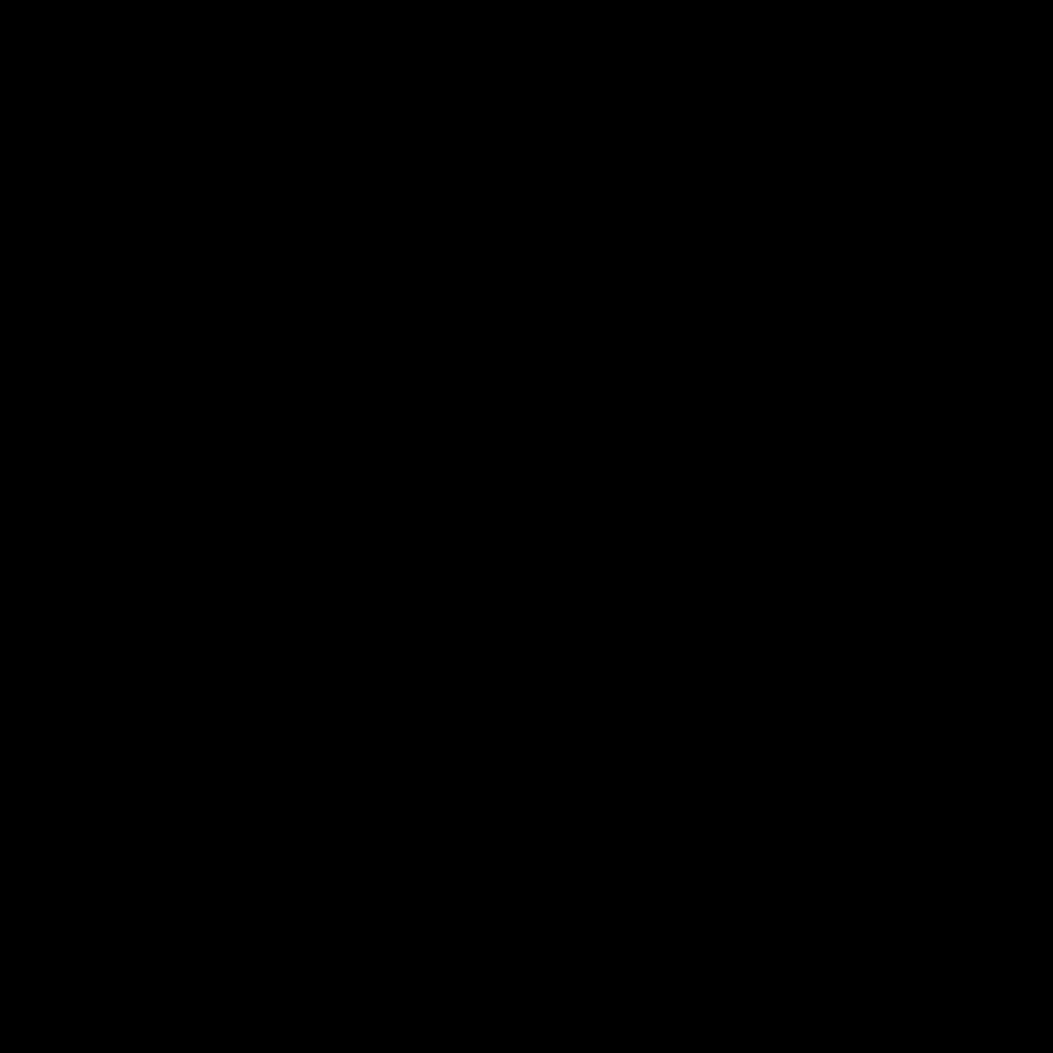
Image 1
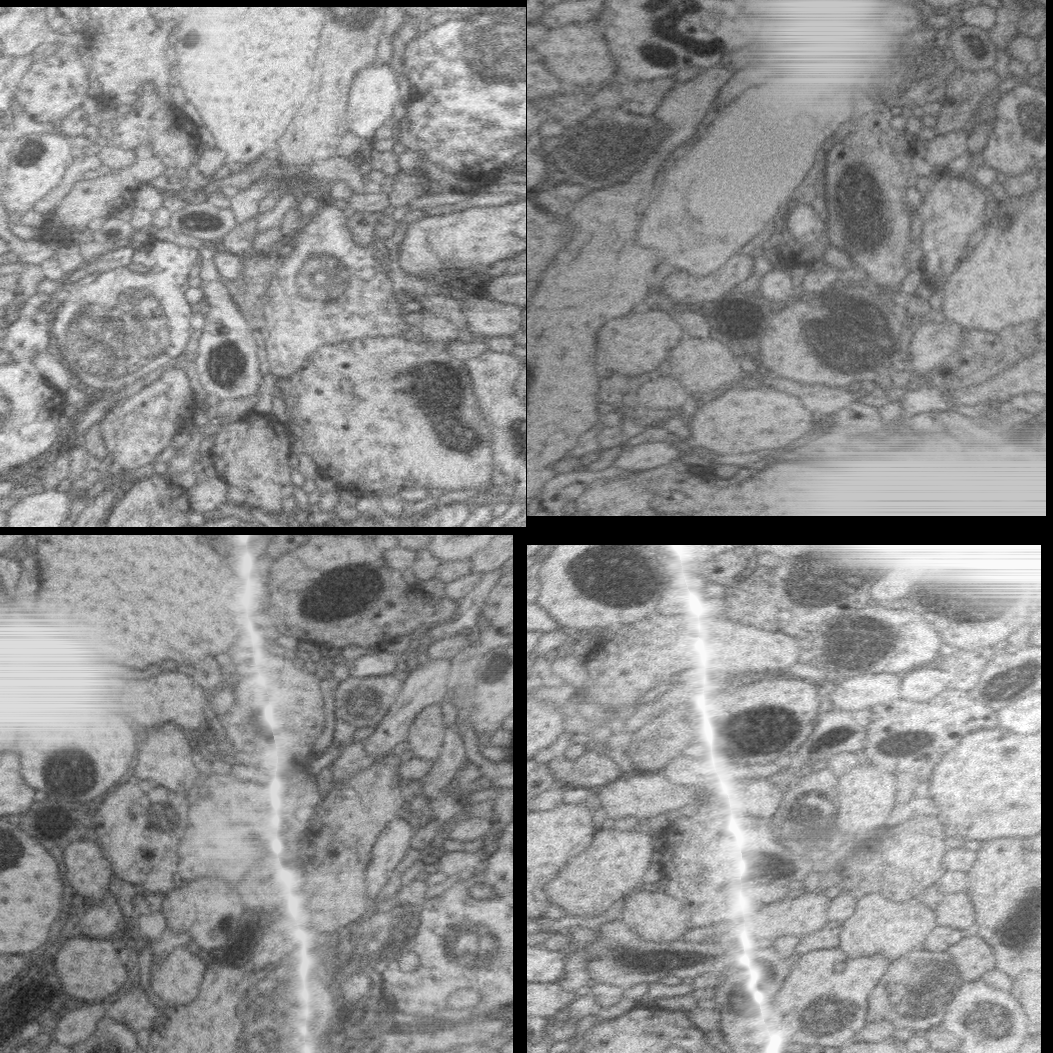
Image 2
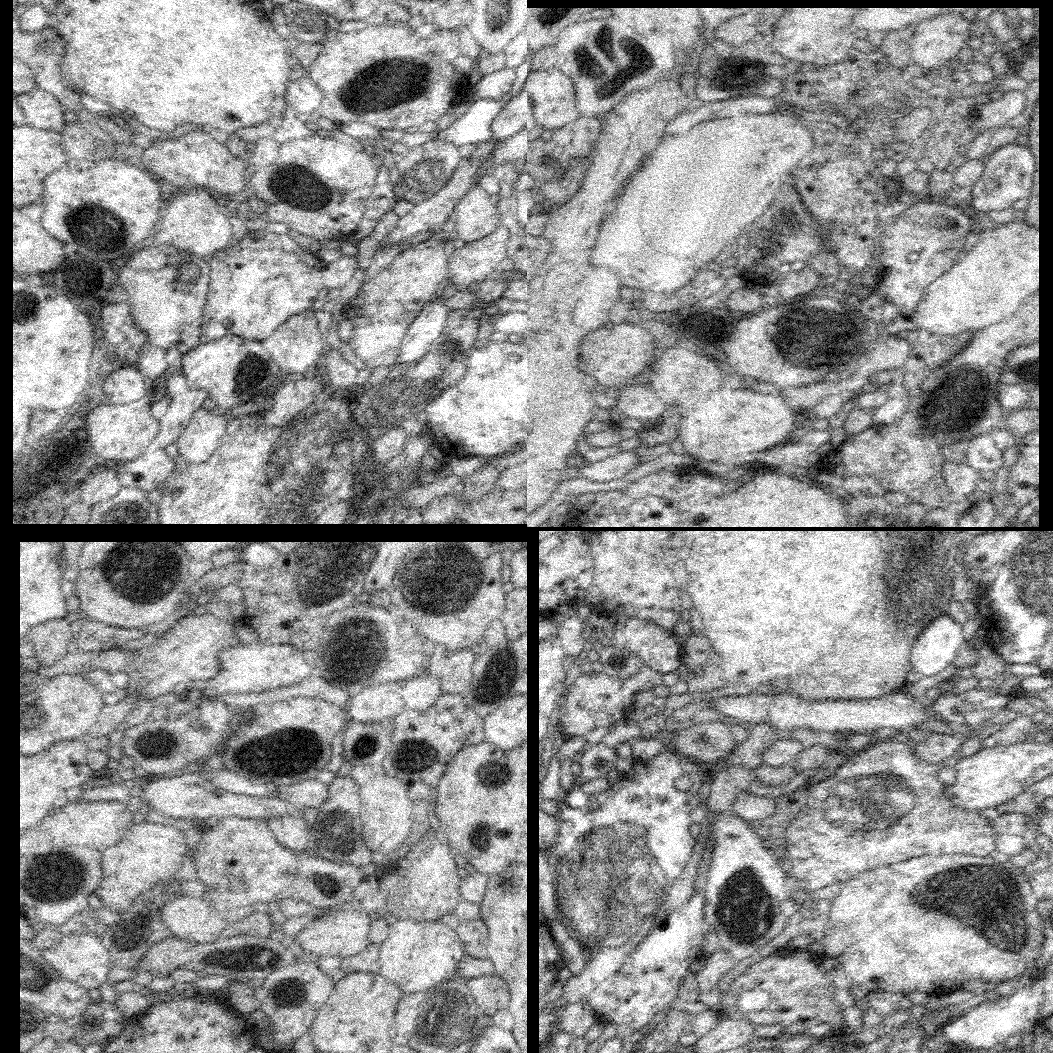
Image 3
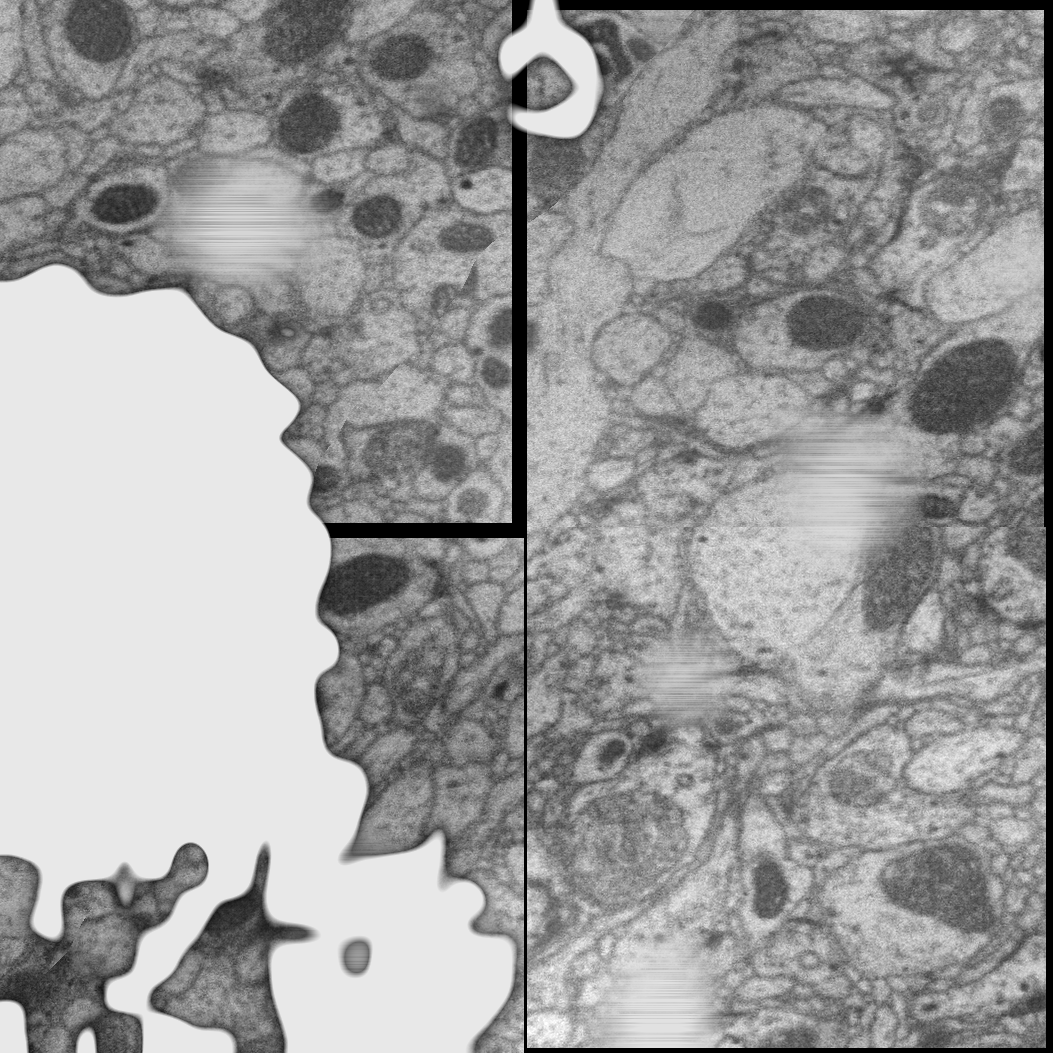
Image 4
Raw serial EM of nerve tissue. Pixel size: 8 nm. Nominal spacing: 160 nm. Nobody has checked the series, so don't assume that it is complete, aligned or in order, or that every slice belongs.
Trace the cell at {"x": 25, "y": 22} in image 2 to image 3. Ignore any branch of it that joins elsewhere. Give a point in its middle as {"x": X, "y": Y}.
{"x": 524, "y": 46}

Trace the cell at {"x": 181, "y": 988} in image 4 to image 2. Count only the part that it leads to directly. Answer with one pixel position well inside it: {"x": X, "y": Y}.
{"x": 180, "y": 980}

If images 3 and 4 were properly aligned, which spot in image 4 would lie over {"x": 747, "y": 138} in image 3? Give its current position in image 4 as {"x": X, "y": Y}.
{"x": 779, "y": 123}

